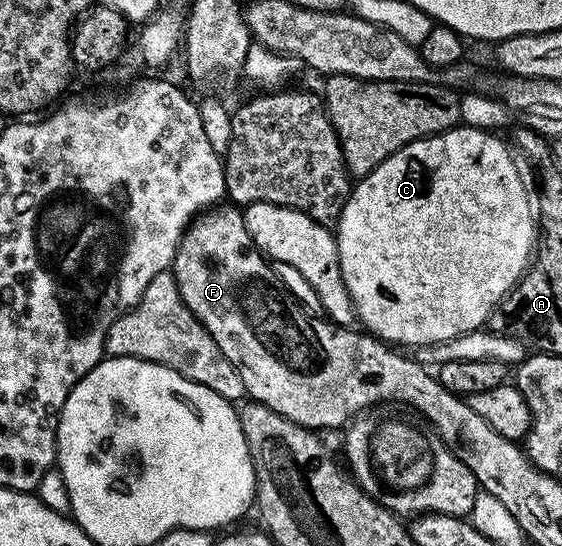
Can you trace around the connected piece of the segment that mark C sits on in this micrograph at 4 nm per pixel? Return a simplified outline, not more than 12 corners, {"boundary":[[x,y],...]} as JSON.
{"boundary":[[498,134],[407,143],[337,224],[358,322],[480,330],[537,219]]}

